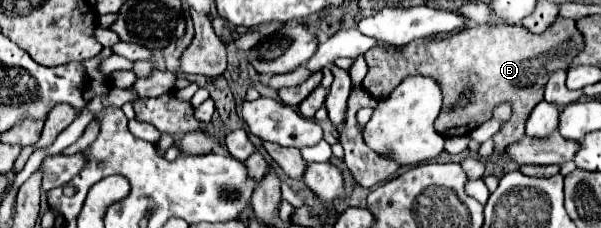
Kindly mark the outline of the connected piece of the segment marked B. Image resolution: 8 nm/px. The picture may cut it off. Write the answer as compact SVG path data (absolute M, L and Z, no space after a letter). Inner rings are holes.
M557 18L543 34L533 34L525 26L509 24L483 24L467 28L447 40L413 40L399 52L389 52L385 48L373 48L365 54L369 72L362 81L365 90L375 98L387 98L403 78L411 74L429 74L437 80L443 92L443 108L437 116L434 127L441 136L463 136L473 128L481 126L491 118L493 108L499 102L509 100L513 104L513 116L493 136L495 154L503 154L507 144L521 140L525 136L525 122L531 110L543 100L543 90L549 72L569 70L571 60L583 50L583 34L577 30L573 20ZM471 88L469 104L463 108L453 108L459 98Z

